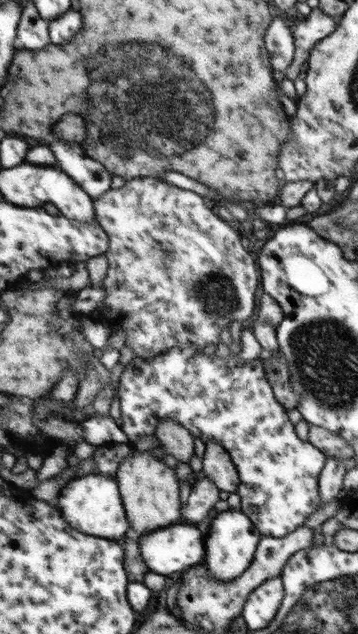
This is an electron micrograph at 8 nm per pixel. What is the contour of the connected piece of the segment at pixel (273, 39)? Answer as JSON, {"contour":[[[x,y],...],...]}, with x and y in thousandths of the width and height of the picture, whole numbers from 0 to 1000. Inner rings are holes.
{"contour":[[[765,30],[754,36],[740,65],[751,84],[763,87],[765,109],[796,114],[816,99],[824,82],[816,47],[799,39],[799,33]]]}

